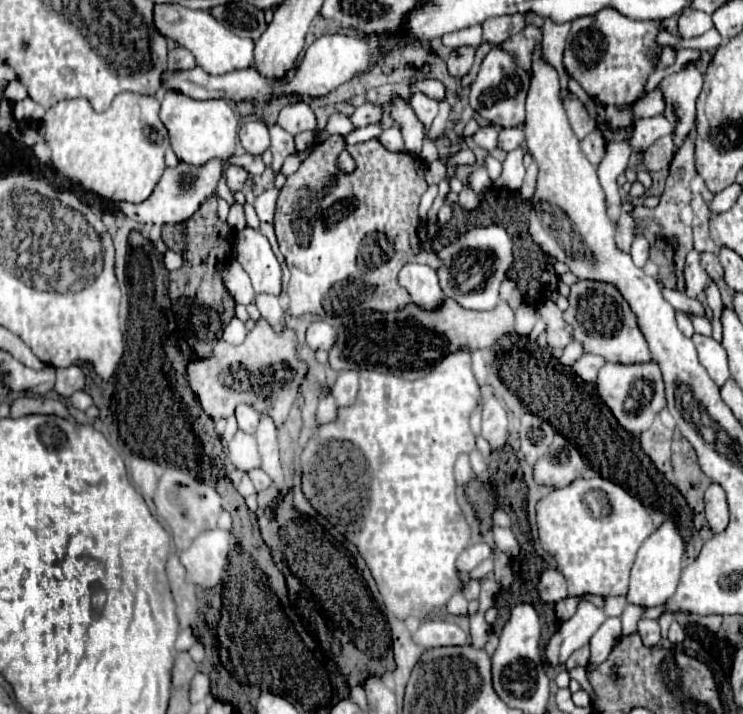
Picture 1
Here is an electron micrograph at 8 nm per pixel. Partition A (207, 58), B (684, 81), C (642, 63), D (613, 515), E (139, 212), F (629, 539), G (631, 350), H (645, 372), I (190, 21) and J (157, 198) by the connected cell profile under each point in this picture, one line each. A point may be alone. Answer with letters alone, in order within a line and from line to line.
A I
B
C
D F
E J
G
H

